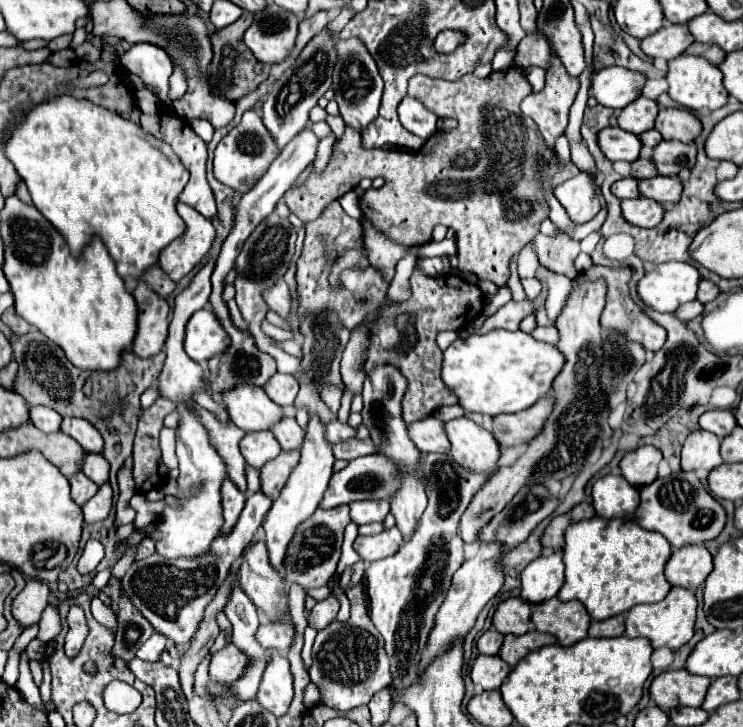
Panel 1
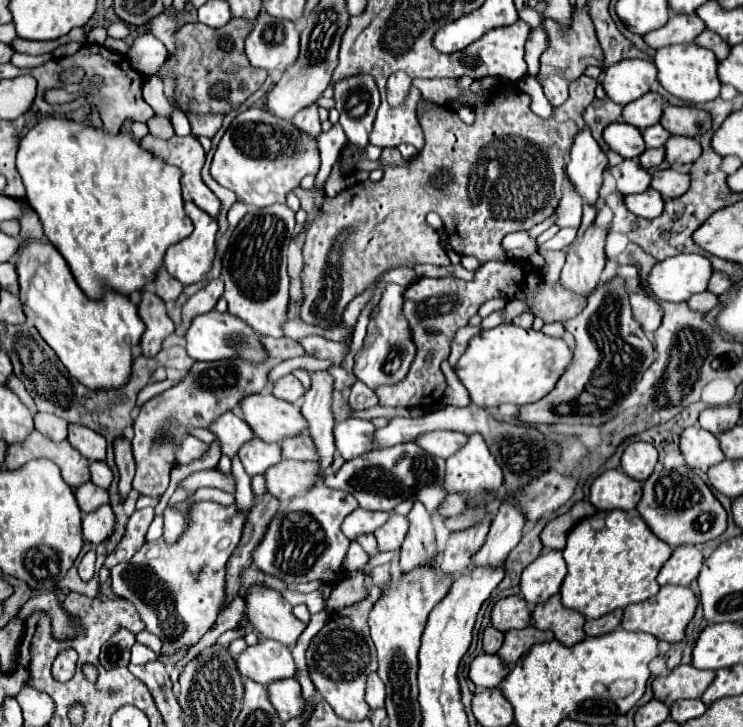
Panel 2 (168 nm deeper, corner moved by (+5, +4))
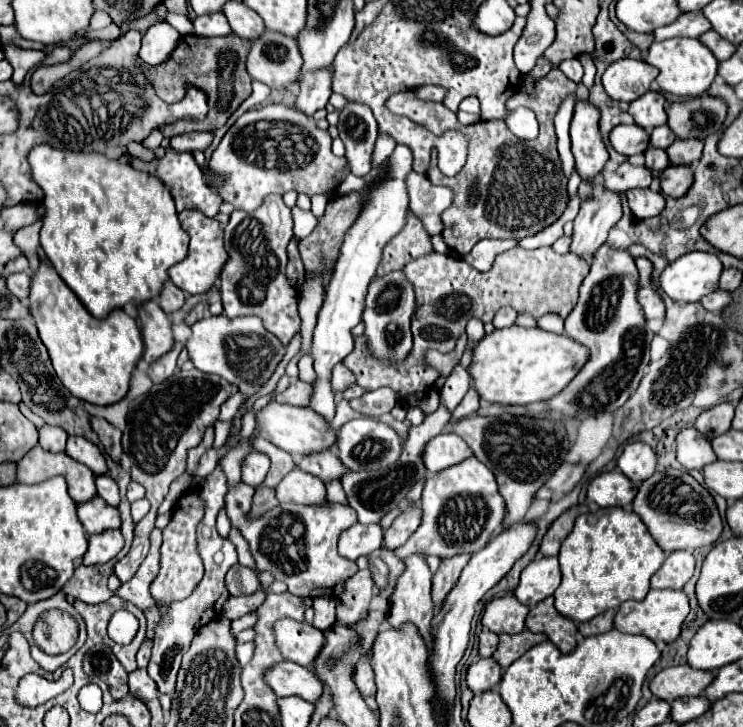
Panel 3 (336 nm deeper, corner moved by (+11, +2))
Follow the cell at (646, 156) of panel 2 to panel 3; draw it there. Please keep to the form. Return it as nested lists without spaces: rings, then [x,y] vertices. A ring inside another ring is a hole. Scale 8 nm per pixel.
[[[648,147],[646,149],[646,167],[652,171],[662,171],[670,165],[668,161],[668,153],[664,149],[656,149],[656,147]]]

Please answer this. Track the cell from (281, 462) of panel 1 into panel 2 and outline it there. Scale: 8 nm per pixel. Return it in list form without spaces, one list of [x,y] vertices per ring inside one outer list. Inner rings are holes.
[[[286,461],[272,465],[266,473],[266,491],[278,501],[290,501],[292,497],[306,493],[318,479],[316,461]]]

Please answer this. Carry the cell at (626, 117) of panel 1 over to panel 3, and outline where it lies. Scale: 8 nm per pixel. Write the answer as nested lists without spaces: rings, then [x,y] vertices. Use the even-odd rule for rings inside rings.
[[[648,91],[644,93],[642,97],[634,99],[630,103],[630,109],[628,113],[634,117],[634,121],[644,127],[646,131],[658,127],[658,125],[664,125],[666,123],[666,109],[664,109],[664,95],[662,93],[656,93],[656,91]]]

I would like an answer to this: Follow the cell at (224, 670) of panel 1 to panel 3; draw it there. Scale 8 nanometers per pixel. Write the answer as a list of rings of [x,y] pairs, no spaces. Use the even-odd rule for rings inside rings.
[[[282,661],[268,669],[266,683],[278,697],[302,697],[308,703],[318,703],[324,687],[312,669],[296,667],[292,661]]]

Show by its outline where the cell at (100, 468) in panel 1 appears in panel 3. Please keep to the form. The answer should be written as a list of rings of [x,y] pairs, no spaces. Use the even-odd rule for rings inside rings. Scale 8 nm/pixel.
[[[98,475],[96,477],[96,487],[98,487],[98,495],[106,501],[106,503],[110,503],[112,507],[118,507],[118,503],[120,503],[120,495],[118,495],[118,485],[116,485],[116,481],[110,477],[110,475]]]

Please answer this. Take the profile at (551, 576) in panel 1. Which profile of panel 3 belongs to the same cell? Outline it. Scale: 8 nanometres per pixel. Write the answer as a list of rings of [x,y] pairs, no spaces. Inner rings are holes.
[[[538,557],[520,575],[520,583],[514,591],[516,599],[528,607],[534,607],[542,599],[550,597],[560,585],[558,557]]]

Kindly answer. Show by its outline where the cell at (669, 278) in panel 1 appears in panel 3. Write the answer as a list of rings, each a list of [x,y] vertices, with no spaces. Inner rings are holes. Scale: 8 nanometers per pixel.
[[[692,251],[664,269],[660,285],[674,301],[692,303],[718,289],[720,273],[722,263],[714,253]]]

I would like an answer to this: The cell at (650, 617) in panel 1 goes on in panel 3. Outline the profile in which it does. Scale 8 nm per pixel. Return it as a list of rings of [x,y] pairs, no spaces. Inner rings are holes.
[[[650,589],[644,601],[626,601],[620,605],[616,617],[614,617],[614,627],[622,633],[634,633],[634,635],[646,635],[652,641],[676,641],[680,635],[680,625],[684,623],[686,615],[690,611],[688,597],[684,591],[674,591],[674,589]]]

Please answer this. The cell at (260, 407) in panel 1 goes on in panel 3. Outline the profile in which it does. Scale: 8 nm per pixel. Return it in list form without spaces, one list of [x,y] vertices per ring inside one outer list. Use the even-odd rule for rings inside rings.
[[[270,401],[258,415],[256,421],[260,423],[260,433],[274,443],[276,447],[304,457],[304,455],[312,455],[312,453],[320,453],[326,449],[332,449],[338,441],[338,435],[332,431],[332,427],[328,425],[328,421],[318,415],[314,409],[310,407],[294,407],[294,405],[280,405],[278,401]]]

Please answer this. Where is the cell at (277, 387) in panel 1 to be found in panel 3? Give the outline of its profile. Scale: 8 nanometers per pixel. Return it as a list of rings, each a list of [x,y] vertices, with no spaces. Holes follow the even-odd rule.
[[[294,379],[290,383],[290,387],[276,397],[276,401],[278,403],[288,403],[288,405],[298,405],[298,407],[308,407],[310,405],[312,391],[314,389],[312,389],[310,383],[304,383],[300,379]]]

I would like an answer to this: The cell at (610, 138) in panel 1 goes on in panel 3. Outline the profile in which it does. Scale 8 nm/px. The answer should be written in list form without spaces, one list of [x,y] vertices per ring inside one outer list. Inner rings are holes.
[[[618,125],[610,133],[612,147],[622,155],[644,153],[650,145],[650,135],[640,125]]]

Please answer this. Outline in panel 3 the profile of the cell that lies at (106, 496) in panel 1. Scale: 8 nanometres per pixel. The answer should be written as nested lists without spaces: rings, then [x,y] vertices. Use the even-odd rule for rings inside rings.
[[[110,531],[108,535],[90,535],[88,541],[90,541],[90,545],[88,545],[88,551],[82,559],[84,565],[108,563],[124,547],[124,537],[120,531]]]

